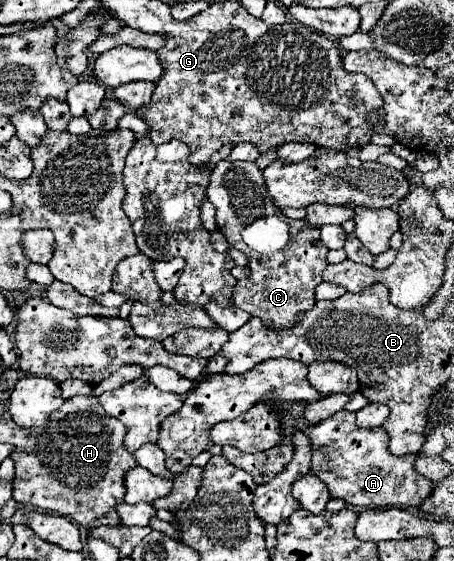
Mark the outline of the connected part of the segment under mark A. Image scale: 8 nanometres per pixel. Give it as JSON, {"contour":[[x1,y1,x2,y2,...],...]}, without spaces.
{"contour":[[294,402,290,414,298,416,298,428,312,442,312,474,324,480,332,498,342,498,356,508,392,508,420,506,432,492,434,484,414,470,416,454,392,456,388,452,388,436,384,428,356,428,354,412,340,410,338,414,308,428,302,414,306,404]]}

